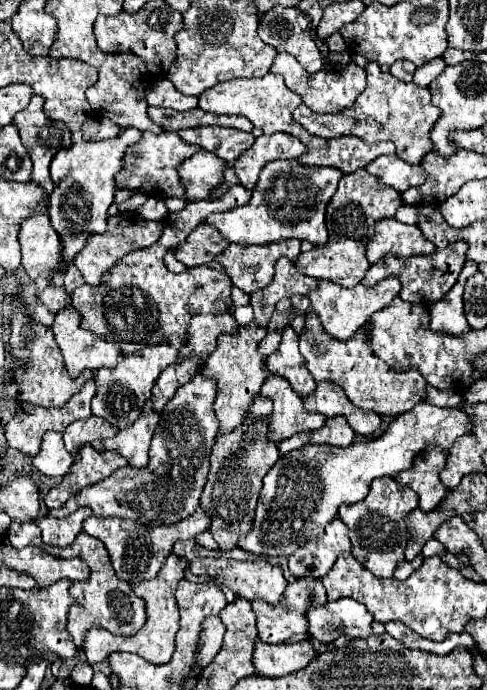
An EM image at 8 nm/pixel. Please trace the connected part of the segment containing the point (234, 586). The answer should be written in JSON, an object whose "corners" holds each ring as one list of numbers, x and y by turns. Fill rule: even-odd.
{"corners":[[198,558,196,562,192,562,192,572,204,578,214,580,220,586,228,586,238,598,246,598,246,600,254,600,254,598,264,598,268,604,276,606,276,602,280,602,288,582,282,576,282,568,278,564,268,564,266,560,226,560,226,558]]}

